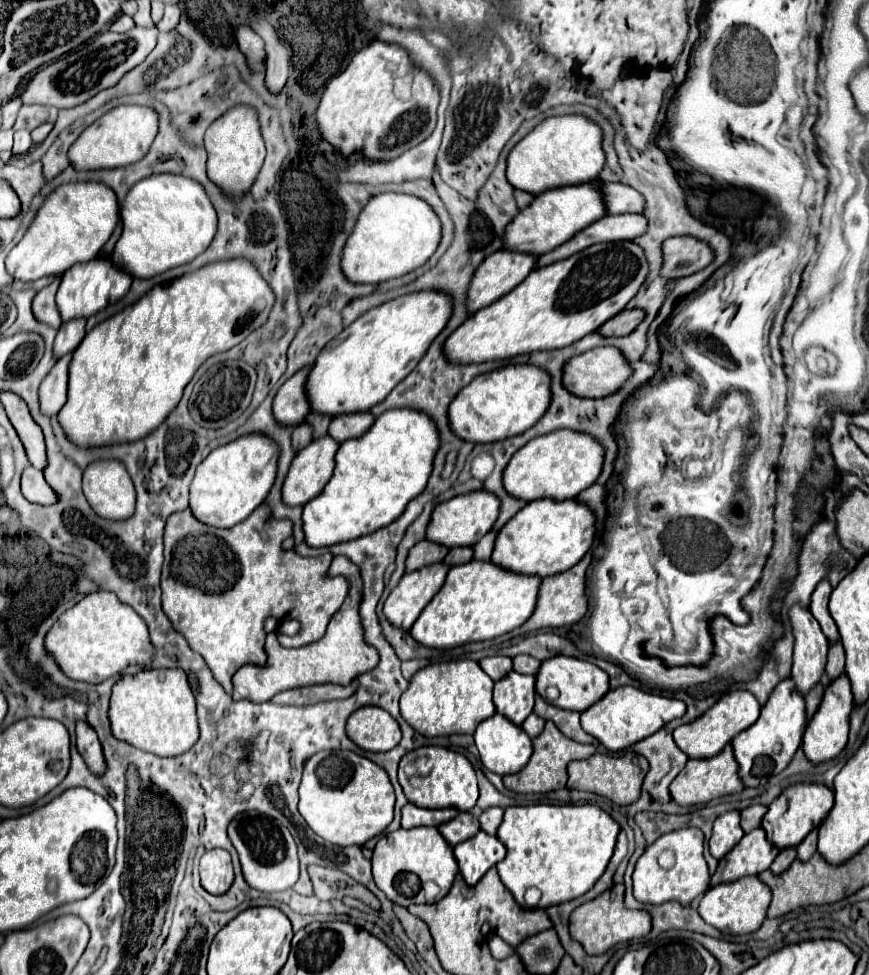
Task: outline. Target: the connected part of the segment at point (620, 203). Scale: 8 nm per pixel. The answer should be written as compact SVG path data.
M603 182L603 194L605 194L609 214L625 214L625 212L641 214L645 208L643 196L627 184Z

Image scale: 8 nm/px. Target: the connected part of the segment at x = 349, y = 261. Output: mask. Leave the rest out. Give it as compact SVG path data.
M385 192L377 194L369 200L363 208L353 234L349 236L341 268L343 274L351 282L383 282L389 278L403 276L419 266L423 266L441 242L441 220L435 210L417 196L399 194L399 192Z

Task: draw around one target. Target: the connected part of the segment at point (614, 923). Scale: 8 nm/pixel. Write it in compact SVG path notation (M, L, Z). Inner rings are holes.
M615 884L611 890L603 892L595 900L585 902L573 910L571 920L569 920L569 932L571 932L573 940L581 942L585 952L589 952L591 956L605 954L611 946L619 944L619 942L643 938L651 932L651 916L645 910L627 910L623 906L623 892L625 892L625 886Z

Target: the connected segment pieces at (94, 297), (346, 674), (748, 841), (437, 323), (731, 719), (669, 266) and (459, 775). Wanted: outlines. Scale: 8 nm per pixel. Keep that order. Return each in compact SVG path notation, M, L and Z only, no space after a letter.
M95 258L89 262L81 262L71 266L63 278L61 278L61 286L57 290L57 306L61 312L63 320L71 320L71 316L81 316L81 318L89 318L91 314L103 310L107 304L123 298L129 290L133 282L133 276L121 268L117 268L111 258Z
M335 556L333 564L329 568L329 576L345 576L349 582L349 596L343 604L343 608L333 616L329 622L327 634L301 648L283 648L277 640L277 634L267 634L265 652L267 652L267 664L265 666L243 666L233 676L233 700L249 698L253 702L267 702L277 692L299 688L299 686L311 686L311 684L349 684L353 678L357 678L363 672L373 670L379 664L379 652L371 644L365 642L365 630L361 624L361 572L347 556Z
M757 828L741 838L741 842L719 860L715 874L711 876L711 886L735 882L745 876L759 876L769 870L777 858L779 848L767 842L765 830Z
M433 290L411 292L365 312L365 316L357 318L349 328L345 328L337 338L333 338L317 356L313 372L309 374L309 400L313 400L313 410L331 416L337 416L339 412L371 410L375 404L385 400L387 394L405 376L409 376L415 370L415 366L427 354L433 340L447 326L451 314L453 314L453 298L449 298L445 292L433 292Z
M737 690L731 694L725 694L715 706L711 706L703 716L699 716L697 720L679 726L673 732L675 744L689 756L689 758L713 758L717 756L737 734L741 734L743 730L747 730L749 726L753 726L759 718L759 702L755 700L753 694Z
M675 236L665 240L663 254L665 264L661 272L665 278L691 276L715 260L713 248L703 240L695 240L693 236Z
M421 746L407 752L399 762L399 784L411 804L425 808L471 810L479 798L477 776L471 762L463 754L441 746Z

